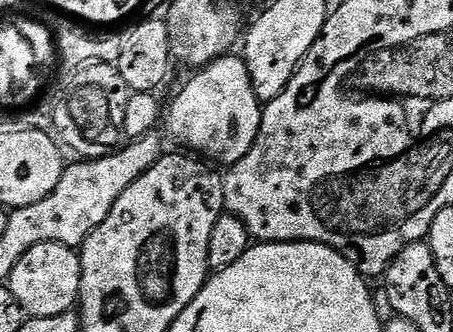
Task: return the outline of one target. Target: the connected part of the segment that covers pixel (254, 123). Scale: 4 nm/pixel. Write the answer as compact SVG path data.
M227 53L191 75L194 76L183 85L170 107L168 103L164 127L166 123L167 133L182 146L179 148L197 153L215 164L233 165L254 147L264 110L252 89L246 61L237 54Z

